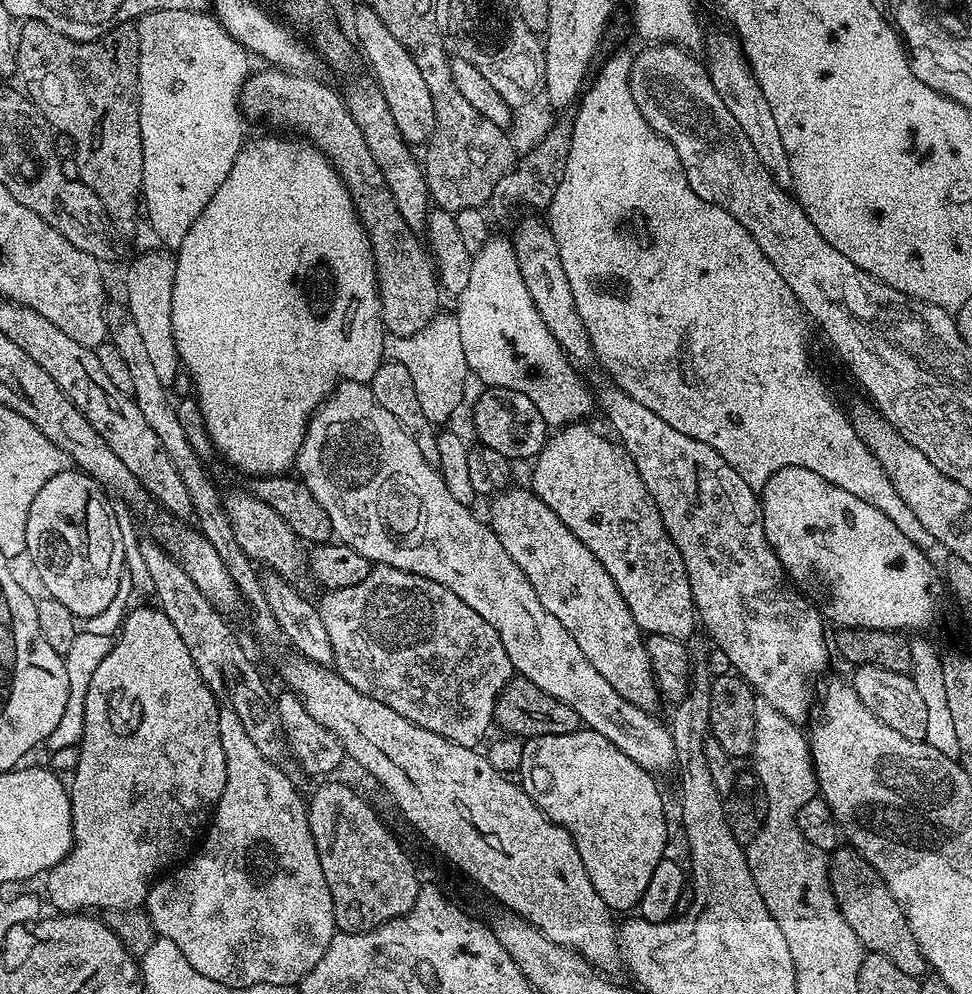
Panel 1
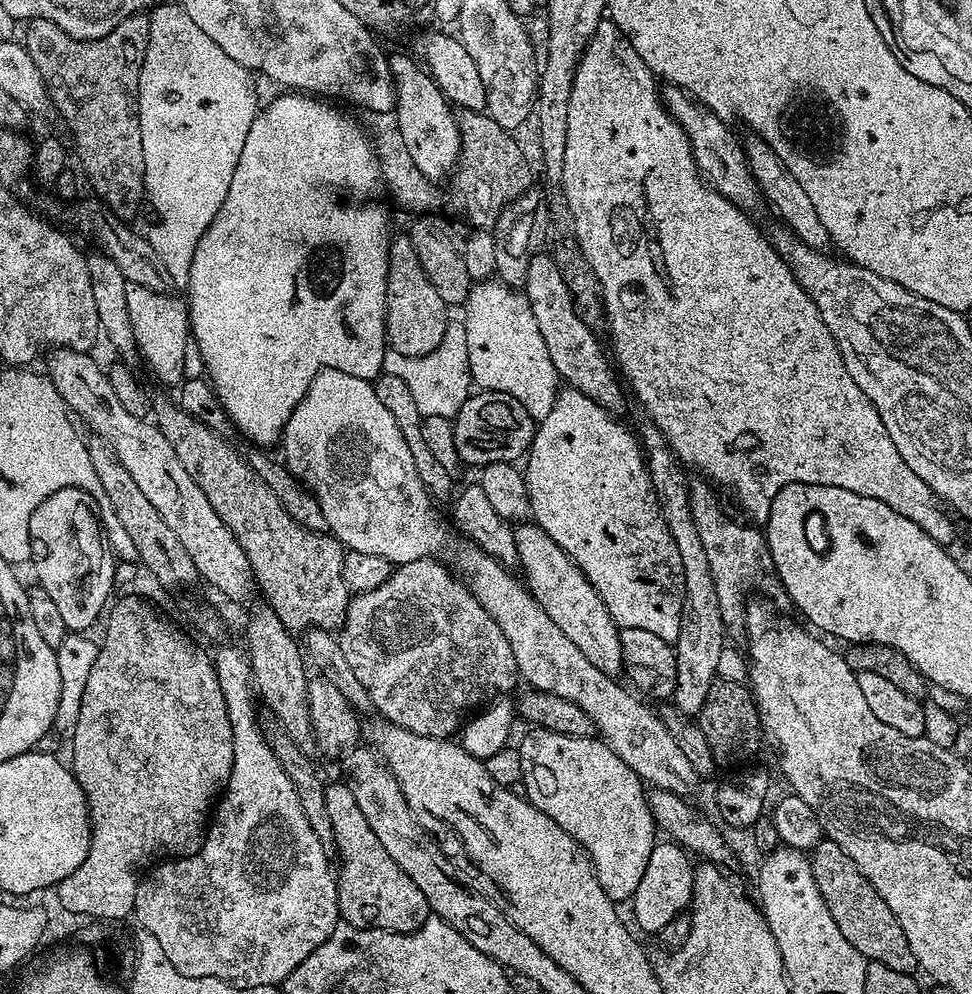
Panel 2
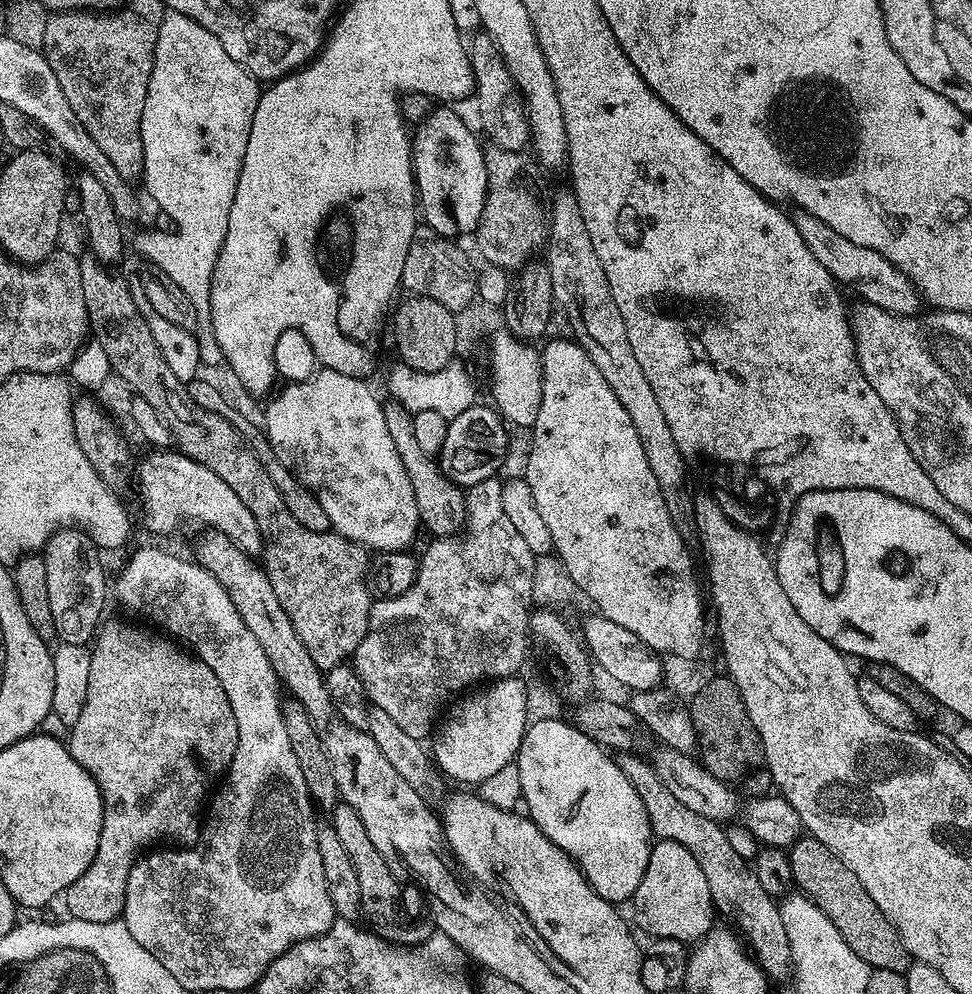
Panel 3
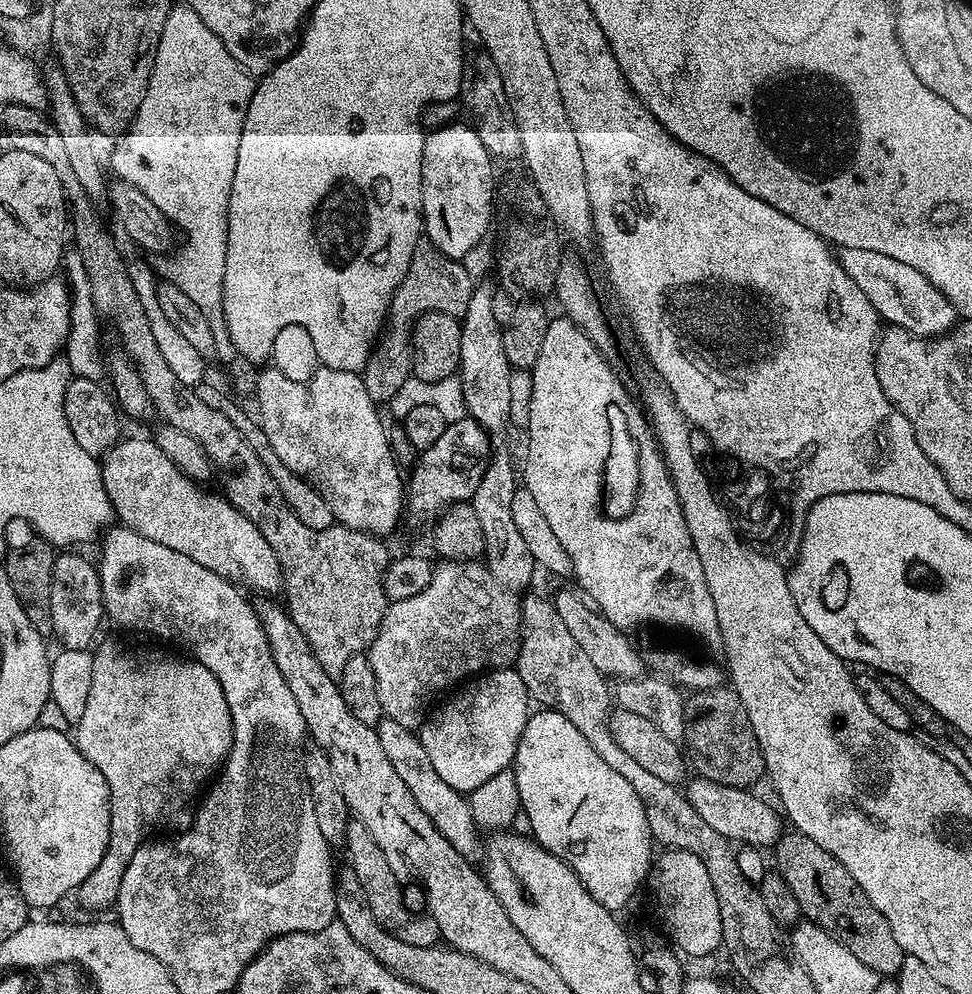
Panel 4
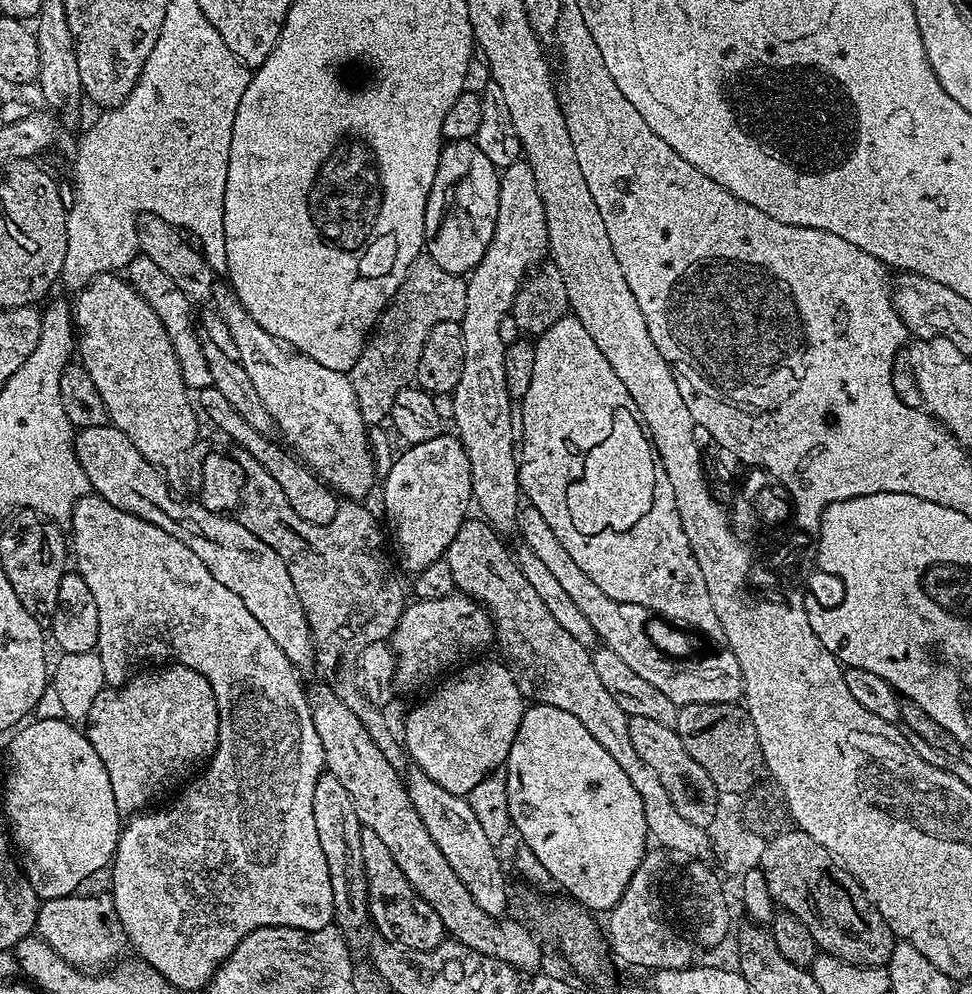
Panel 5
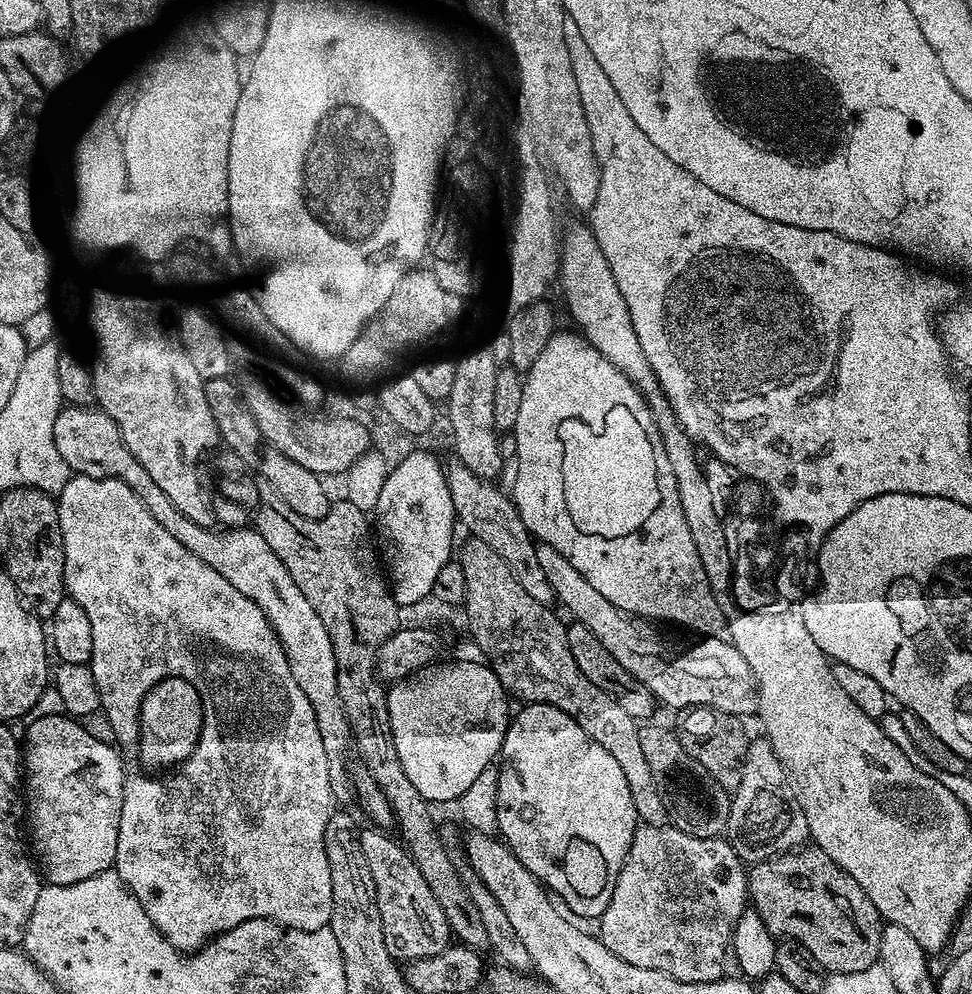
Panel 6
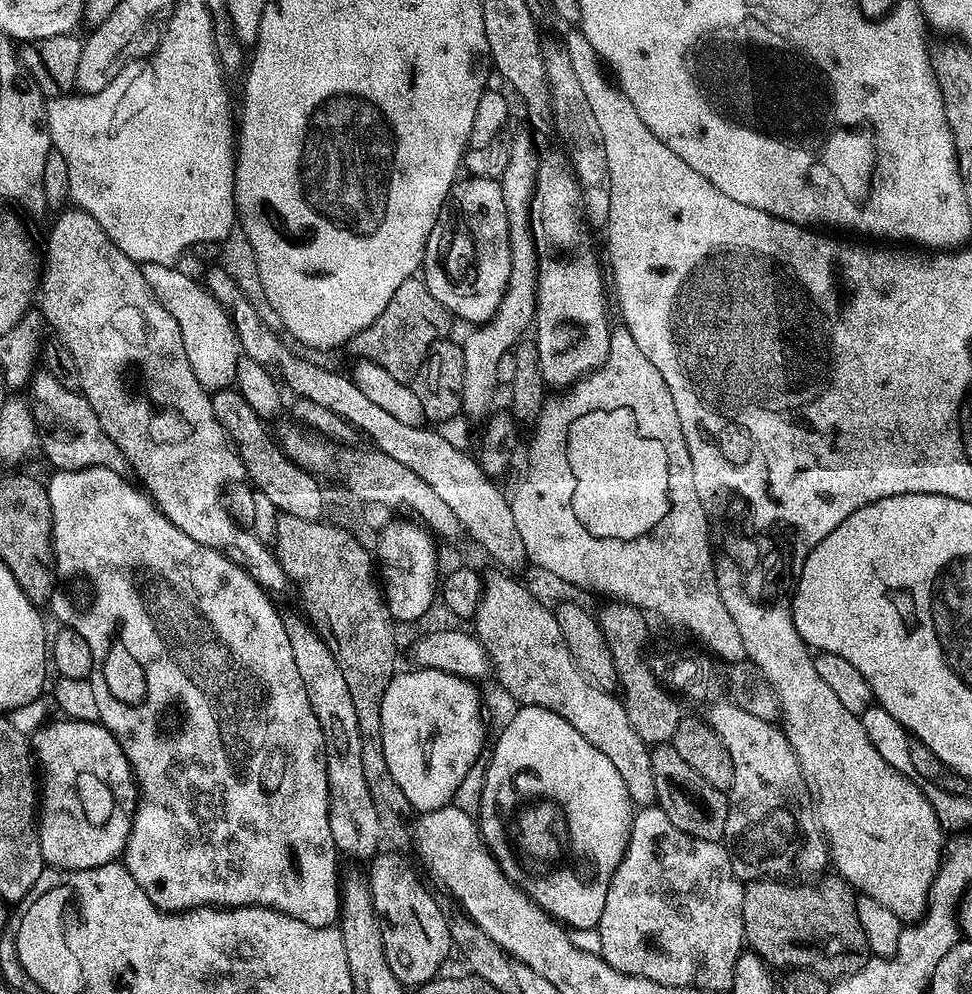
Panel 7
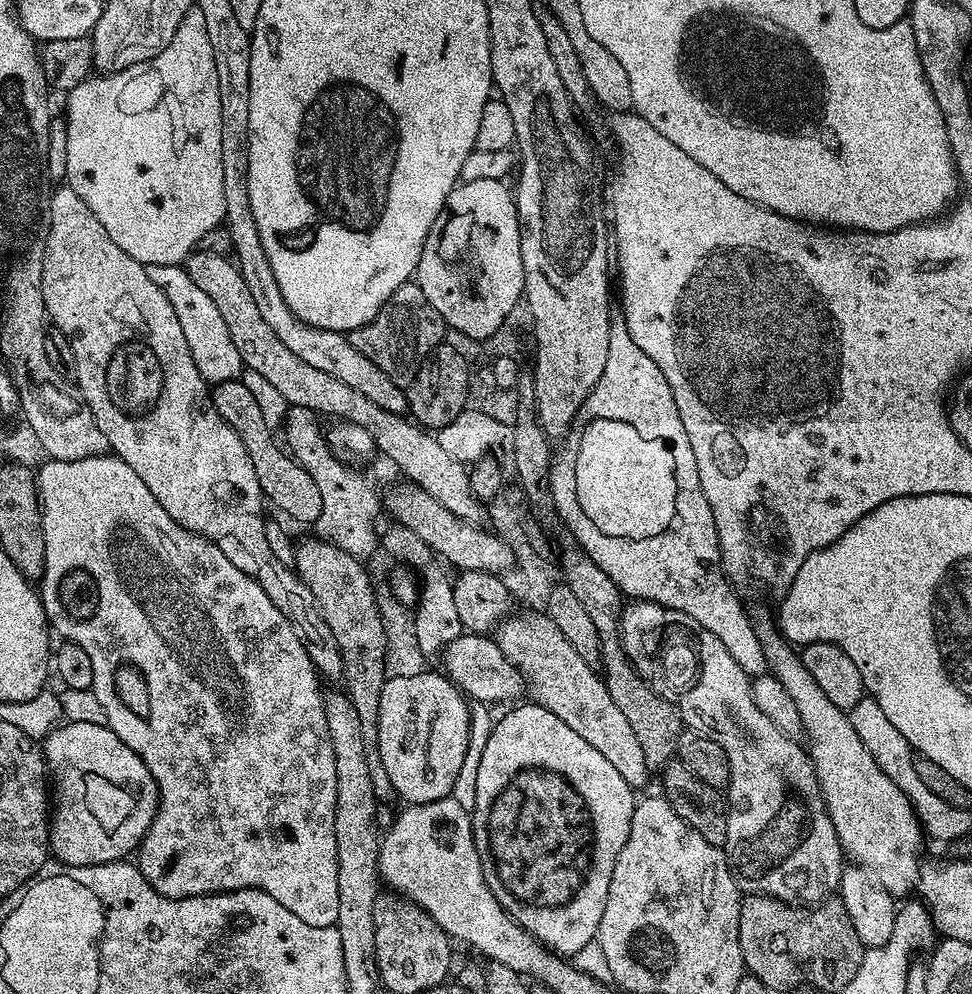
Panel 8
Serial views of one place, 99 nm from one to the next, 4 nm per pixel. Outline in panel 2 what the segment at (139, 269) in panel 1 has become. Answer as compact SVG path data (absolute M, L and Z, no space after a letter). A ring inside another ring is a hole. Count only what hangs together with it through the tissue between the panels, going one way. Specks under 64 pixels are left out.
M129 284L126 290L126 306L130 309L130 324L134 326L136 347L142 360L164 384L179 386L184 383L184 363L190 352L190 325L188 305L176 294L148 290L141 284Z

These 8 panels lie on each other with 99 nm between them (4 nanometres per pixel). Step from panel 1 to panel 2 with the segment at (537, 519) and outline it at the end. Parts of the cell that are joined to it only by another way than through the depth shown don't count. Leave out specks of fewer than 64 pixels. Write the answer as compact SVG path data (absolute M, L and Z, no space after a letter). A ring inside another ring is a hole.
M520 522L515 525L512 537L516 543L515 559L520 560L524 567L523 579L526 587L532 593L533 598L550 614L554 626L586 654L588 661L602 674L613 678L621 675L624 667L622 658L622 642L620 641L620 629L610 618L610 610L606 610L606 602L590 586L586 574L580 569L570 557L542 530L535 522Z

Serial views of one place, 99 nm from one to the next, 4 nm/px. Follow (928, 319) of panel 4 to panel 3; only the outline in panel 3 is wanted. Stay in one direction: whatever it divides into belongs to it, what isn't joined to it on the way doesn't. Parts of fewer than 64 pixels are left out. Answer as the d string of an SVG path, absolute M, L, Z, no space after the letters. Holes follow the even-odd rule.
M805 210L793 211L791 218L794 226L798 226L798 234L802 234L802 242L806 242L806 250L810 250L810 254L814 254L814 258L818 258L818 262L822 262L822 266L826 266L826 270L832 275L837 285L849 284L850 287L856 288L865 303L874 304L887 312L898 313L900 316L912 316L921 311L922 297L910 282L910 278L906 274L902 274L902 270L893 266L889 260L882 258L882 254L878 254L878 250L866 250L866 246L858 246L854 242L850 242L850 238L842 238L842 234L838 234L838 230L826 226L826 222L822 222L822 218Z

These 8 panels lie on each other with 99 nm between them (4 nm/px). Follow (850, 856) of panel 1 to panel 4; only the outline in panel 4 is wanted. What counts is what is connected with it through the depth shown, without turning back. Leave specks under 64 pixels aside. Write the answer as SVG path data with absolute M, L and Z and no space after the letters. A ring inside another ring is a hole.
M795 830L785 831L780 841L774 846L776 852L775 871L779 872L790 886L791 893L798 900L801 913L809 921L815 922L827 932L841 940L858 958L858 962L866 962L870 970L874 970L882 978L892 978L902 970L902 962L906 953L890 931L890 922L878 914L878 910L866 898L862 886L854 882L850 870L830 854L830 850L822 850L814 838L806 838Z

